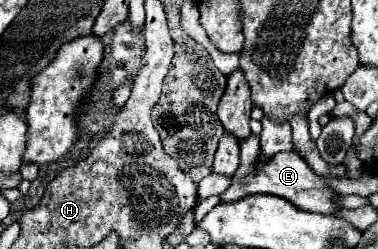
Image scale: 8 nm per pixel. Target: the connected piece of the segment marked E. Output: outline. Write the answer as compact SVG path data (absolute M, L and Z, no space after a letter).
M250 135L249 139L245 139L245 143L241 143L241 167L237 169L237 175L233 177L233 185L219 197L219 203L229 203L229 201L249 195L249 193L269 193L269 195L283 197L283 199L291 201L293 205L297 205L299 209L313 211L313 213L335 215L341 209L337 205L339 193L335 193L323 179L319 179L311 171L311 167L293 151L277 153L273 159L269 159L269 163L265 163L265 167L261 167L261 171L257 175L249 177L247 175L249 167L253 167L253 159L257 159L257 147L259 147L257 135Z

